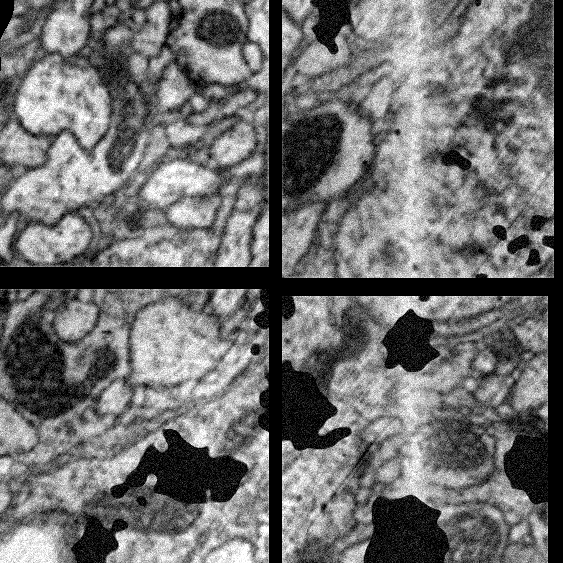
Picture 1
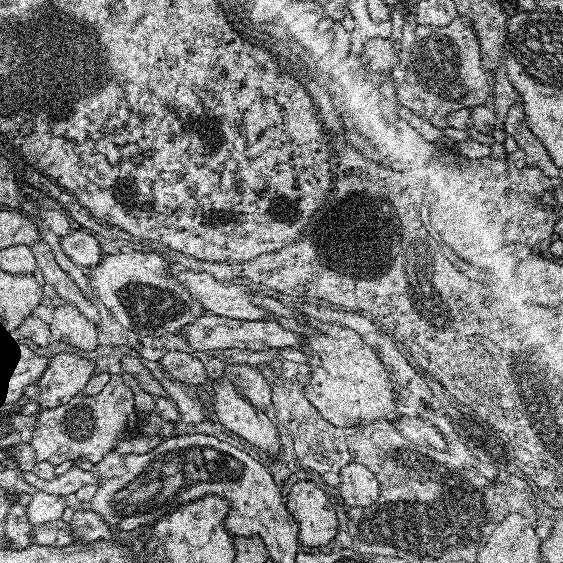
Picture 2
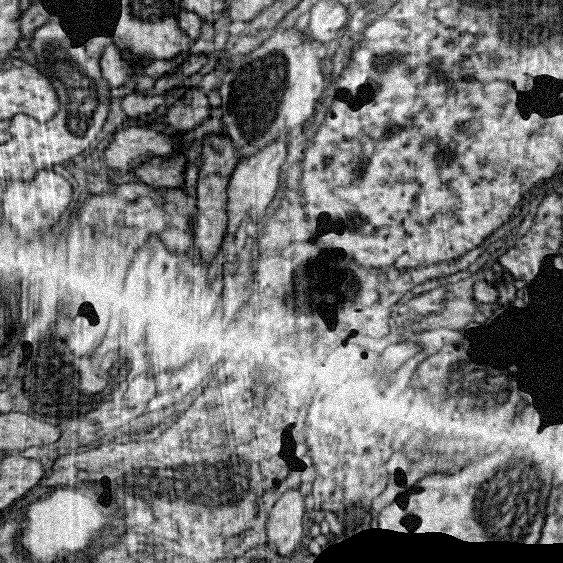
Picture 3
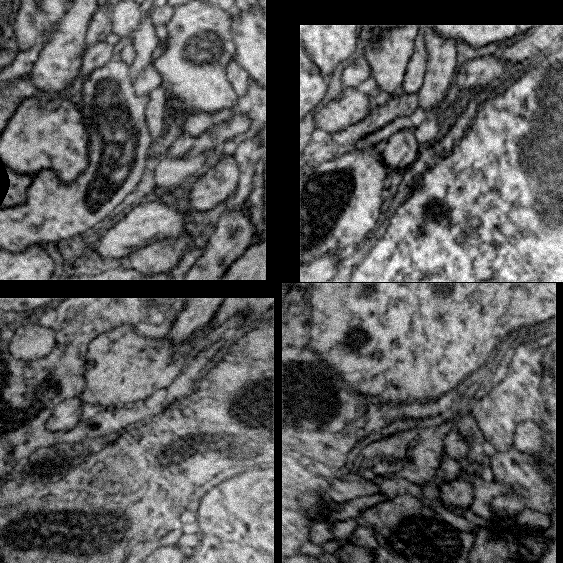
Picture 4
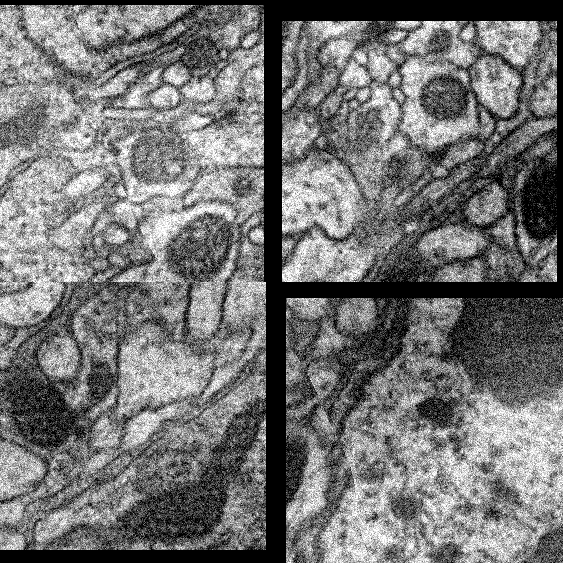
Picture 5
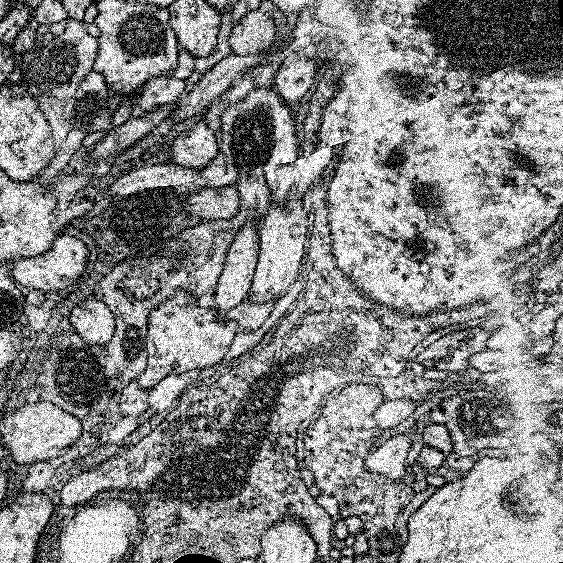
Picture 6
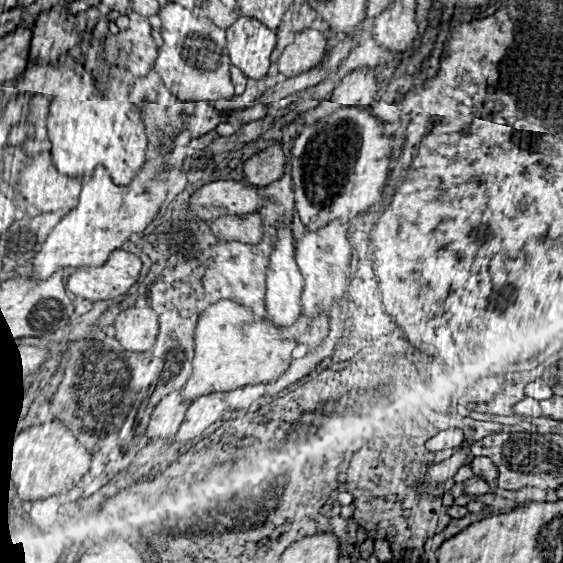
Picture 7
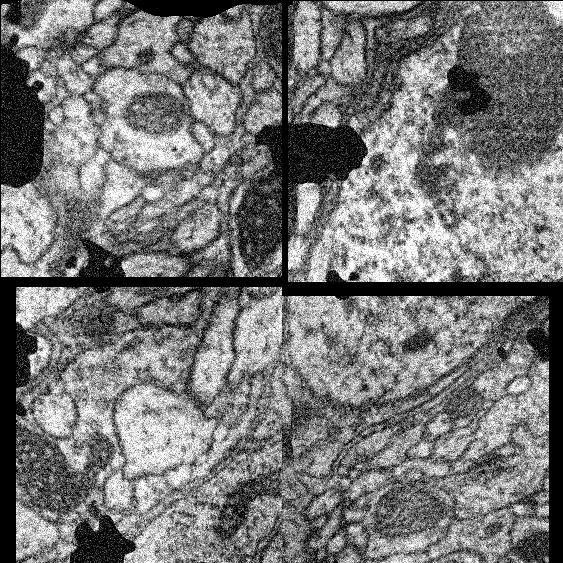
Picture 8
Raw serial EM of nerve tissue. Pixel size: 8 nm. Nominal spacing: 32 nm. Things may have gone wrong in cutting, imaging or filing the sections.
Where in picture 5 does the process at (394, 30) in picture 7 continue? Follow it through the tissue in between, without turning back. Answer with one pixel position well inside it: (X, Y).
(358, 314)

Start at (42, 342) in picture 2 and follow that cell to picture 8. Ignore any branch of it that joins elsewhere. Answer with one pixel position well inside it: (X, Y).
(264, 78)

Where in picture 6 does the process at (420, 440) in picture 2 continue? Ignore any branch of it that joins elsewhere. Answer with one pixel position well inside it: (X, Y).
(134, 401)

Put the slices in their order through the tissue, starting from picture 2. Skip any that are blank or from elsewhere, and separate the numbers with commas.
2, 4, 3, 1, 8, 7, 5, 6

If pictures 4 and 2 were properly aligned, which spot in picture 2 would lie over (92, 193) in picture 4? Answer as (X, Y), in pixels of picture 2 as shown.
(231, 475)

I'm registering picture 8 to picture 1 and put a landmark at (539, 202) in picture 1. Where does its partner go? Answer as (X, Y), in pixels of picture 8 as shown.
(493, 266)

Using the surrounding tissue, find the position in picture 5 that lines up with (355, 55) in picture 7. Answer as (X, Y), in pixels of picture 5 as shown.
(320, 341)

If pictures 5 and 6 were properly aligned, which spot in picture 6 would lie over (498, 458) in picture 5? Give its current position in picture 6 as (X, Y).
(516, 127)

